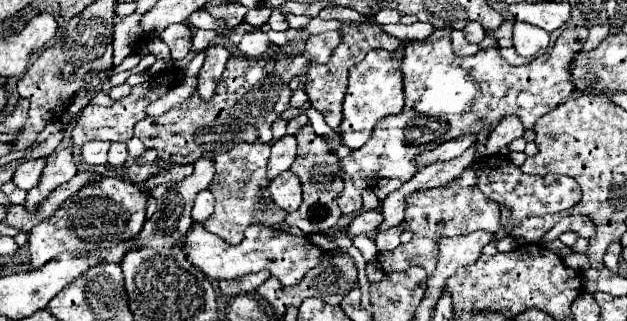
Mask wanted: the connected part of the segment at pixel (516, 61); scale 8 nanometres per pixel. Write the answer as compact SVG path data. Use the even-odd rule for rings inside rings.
M514 47L509 48L500 48L500 55L504 57L504 59L512 66L521 66L529 61L531 61L535 57L527 58L518 55Z

